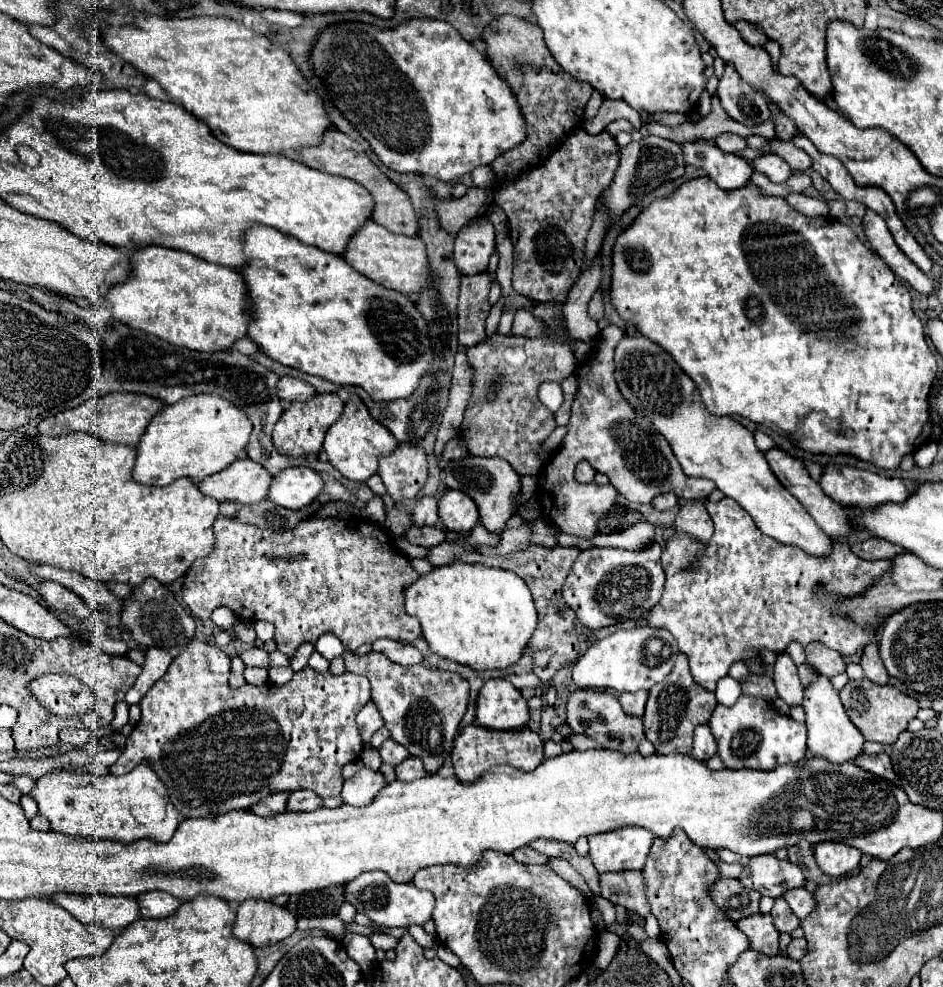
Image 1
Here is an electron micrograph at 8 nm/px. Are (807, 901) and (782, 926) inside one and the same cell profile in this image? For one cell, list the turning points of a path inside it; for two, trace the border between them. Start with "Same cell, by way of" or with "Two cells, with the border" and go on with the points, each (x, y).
Two cells, with the border (783, 897), (787, 901), (787, 904), (790, 906), (790, 909), (795, 913), (795, 916), (799, 918), (799, 920), (801, 921)

